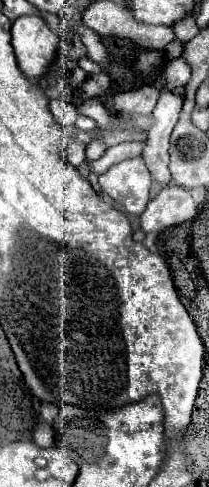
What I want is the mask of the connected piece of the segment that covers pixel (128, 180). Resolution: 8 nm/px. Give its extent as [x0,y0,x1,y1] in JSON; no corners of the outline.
[100,158,150,214]

